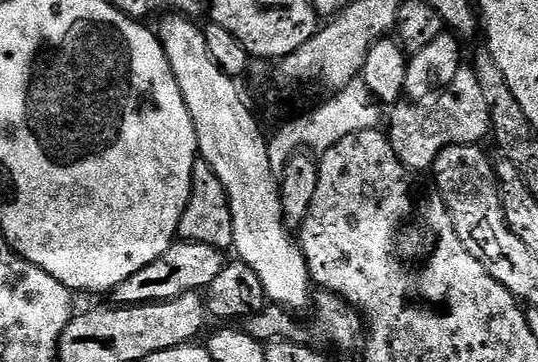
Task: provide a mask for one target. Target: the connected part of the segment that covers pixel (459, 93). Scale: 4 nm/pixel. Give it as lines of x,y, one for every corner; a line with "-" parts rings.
462,67
453,81
436,100
437,109
419,109
413,101
401,101
392,106
387,135
393,145
393,153
413,172
430,172
435,158
453,145
479,145
486,140
491,130
489,109
482,95
474,68

